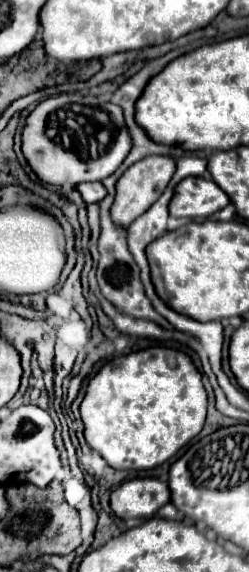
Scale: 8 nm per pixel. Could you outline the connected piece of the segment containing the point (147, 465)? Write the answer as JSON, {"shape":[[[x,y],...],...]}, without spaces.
{"shape":[[[164,345],[116,357],[90,379],[80,415],[86,443],[114,469],[152,469],[174,457],[206,421],[206,391],[192,359]]]}

